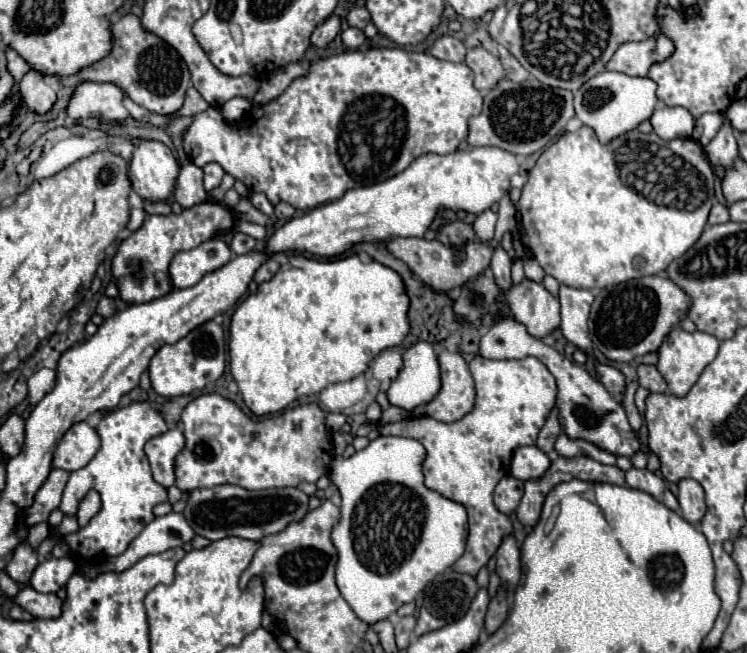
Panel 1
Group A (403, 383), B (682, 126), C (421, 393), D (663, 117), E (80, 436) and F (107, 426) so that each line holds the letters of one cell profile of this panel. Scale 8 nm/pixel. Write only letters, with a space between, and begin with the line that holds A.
A C
B D
E
F

